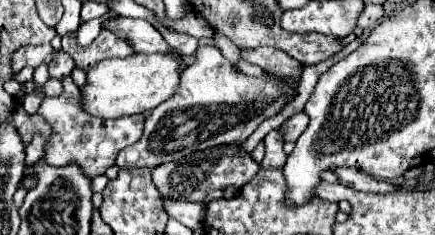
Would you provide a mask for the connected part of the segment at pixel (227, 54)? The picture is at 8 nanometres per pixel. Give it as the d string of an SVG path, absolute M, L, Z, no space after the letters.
M214 36L214 42L222 55L234 64L234 70L236 70L236 62L241 58L240 49L225 36Z

